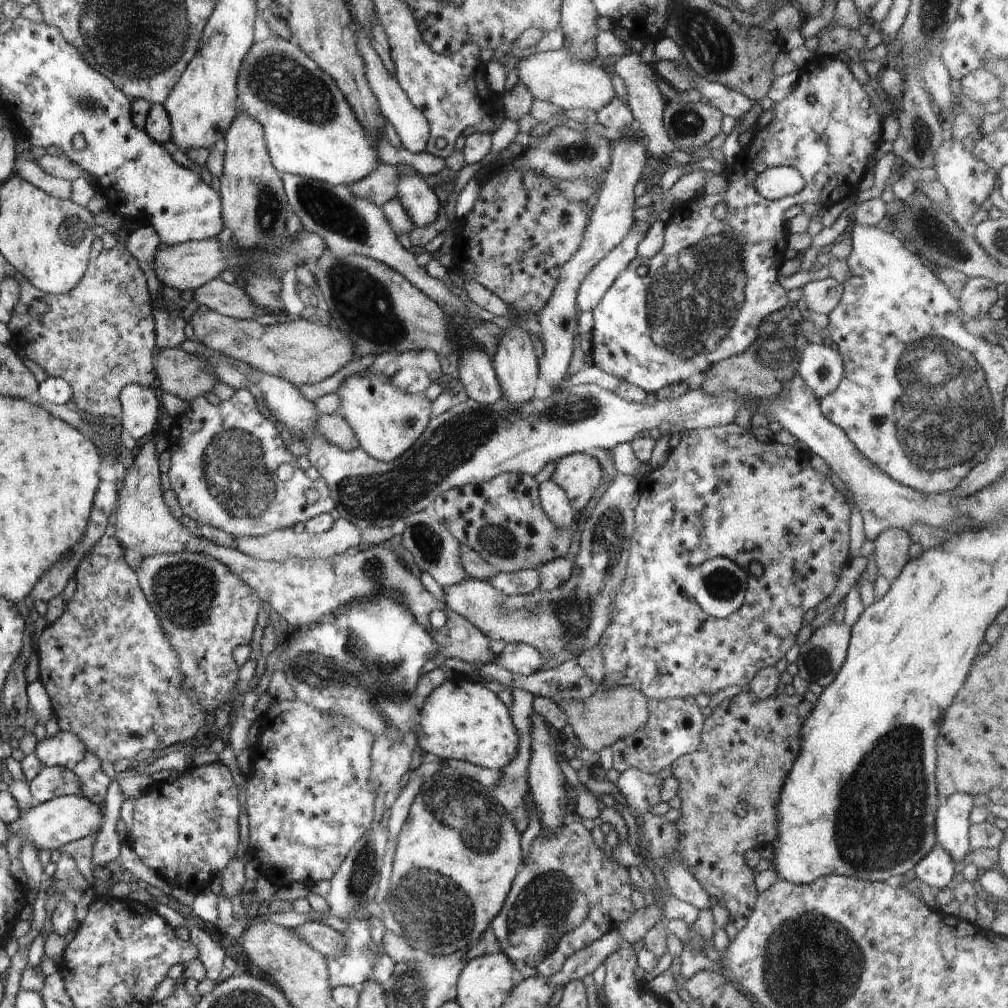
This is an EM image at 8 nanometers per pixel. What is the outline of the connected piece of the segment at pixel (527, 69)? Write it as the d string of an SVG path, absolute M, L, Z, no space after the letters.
M564 47L553 51L536 51L535 54L521 58L516 65L516 72L519 82L525 85L534 99L542 99L563 111L573 108L597 111L615 97L611 76L602 67L573 59Z

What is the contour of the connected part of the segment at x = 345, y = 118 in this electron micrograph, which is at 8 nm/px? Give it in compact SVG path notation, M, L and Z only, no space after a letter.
M272 35L255 42L242 60L237 78L238 110L246 110L264 129L265 143L274 168L280 175L292 173L331 185L361 181L380 164L377 148L367 137L350 103L336 81L322 70L298 45Z

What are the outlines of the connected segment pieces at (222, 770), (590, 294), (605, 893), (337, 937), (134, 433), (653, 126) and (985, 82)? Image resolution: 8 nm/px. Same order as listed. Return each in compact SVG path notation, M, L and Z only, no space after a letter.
M219 760L192 766L184 770L174 782L163 782L150 786L150 790L136 799L133 824L127 841L140 857L142 864L155 870L170 886L182 887L199 892L212 882L218 872L236 857L239 839L238 816L240 816L238 786L230 774L230 769Z
M635 221L626 238L594 265L594 268L580 283L576 302L580 312L593 311L598 306L599 300L612 286L614 279L624 271L630 261L636 258L636 248L645 237L650 228L650 223Z
M566 821L558 833L551 833L544 828L539 832L500 912L493 918L490 926L500 943L500 950L525 979L531 976L548 978L562 968L571 954L586 948L586 945L616 928L618 923L625 923L633 915L636 911L630 897L633 889L628 868L597 847L591 831L582 823Z
M317 921L298 924L295 930L297 935L310 945L311 949L325 957L335 955L346 946L345 938L340 932Z
M130 383L121 392L122 428L137 442L158 430L160 393L153 388Z
M635 50L628 54L621 56L614 65L615 72L624 80L626 85L626 96L628 96L627 105L632 111L633 118L640 122L640 128L644 132L643 140L648 142L645 147L648 150L648 155L658 158L658 160L665 161L670 153L676 148L675 144L669 139L668 133L664 128L662 119L663 112L668 101L666 97L660 92L658 85L656 85L657 72L653 65L646 64L640 53Z
M984 67L969 72L960 79L962 94L966 94L974 102L983 104L999 98L1005 82L988 72Z

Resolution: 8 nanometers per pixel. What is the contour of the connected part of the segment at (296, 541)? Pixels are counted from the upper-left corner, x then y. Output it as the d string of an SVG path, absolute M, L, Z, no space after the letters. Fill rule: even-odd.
M340 517L332 523L332 526L322 534L311 535L305 530L296 533L294 529L280 529L264 536L237 536L234 537L234 547L241 553L262 559L263 561L284 561L288 557L300 557L303 559L325 559L332 555L341 555L348 548L358 546L361 543L361 530L349 520Z

